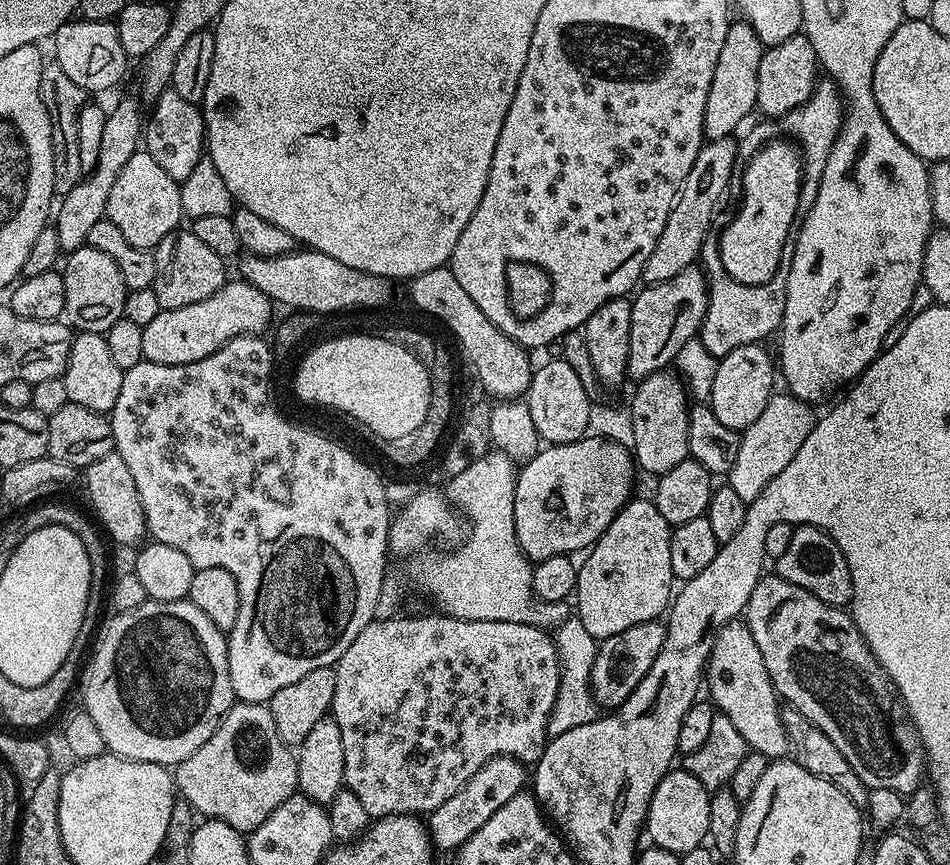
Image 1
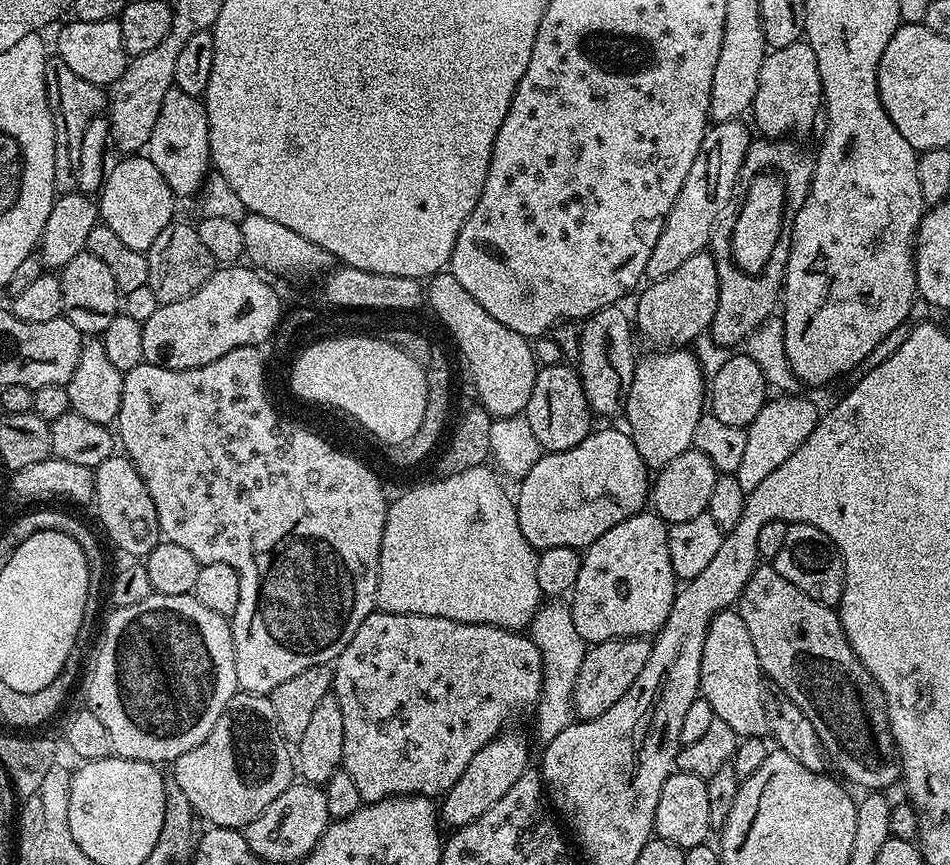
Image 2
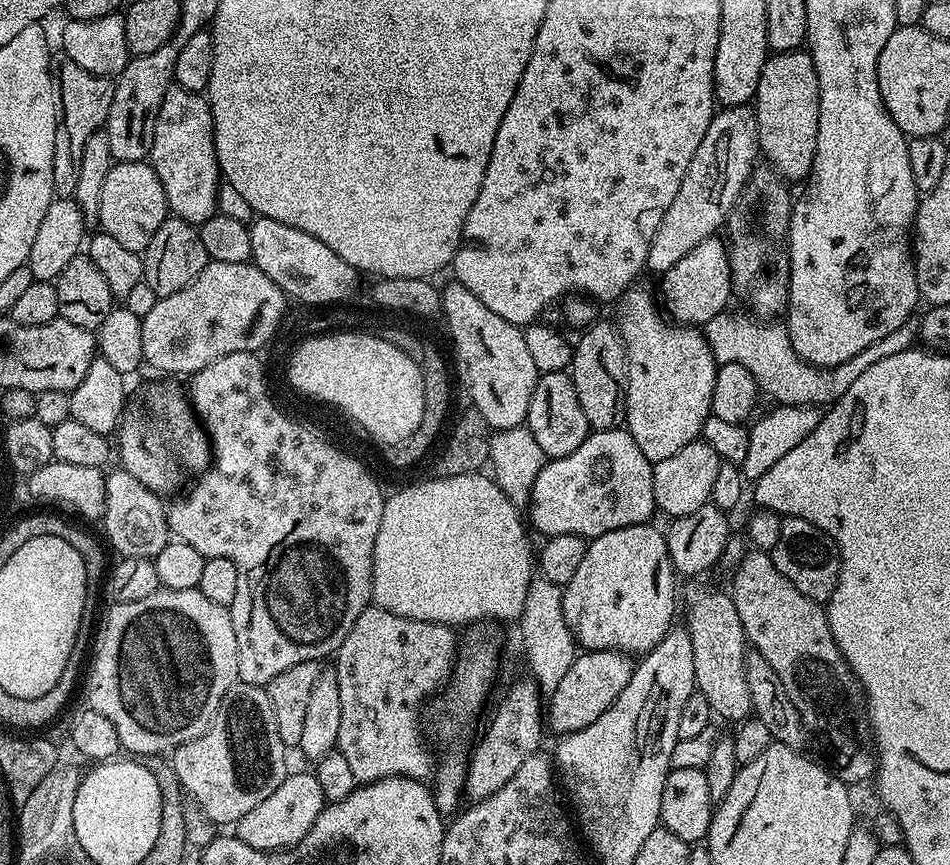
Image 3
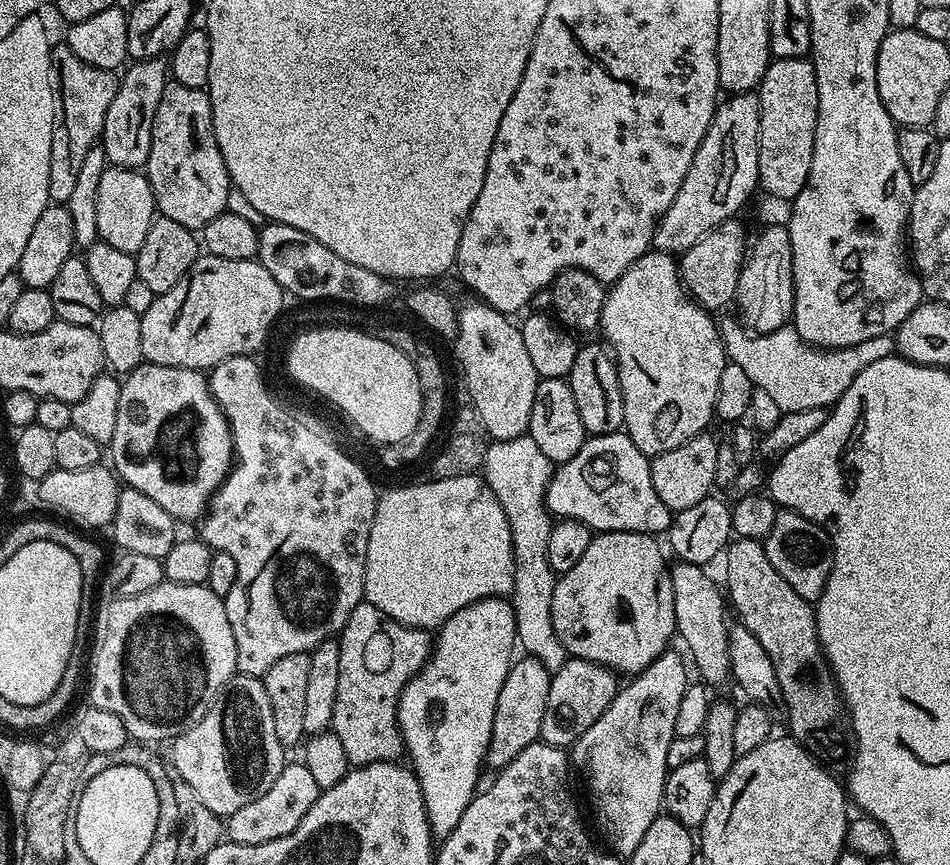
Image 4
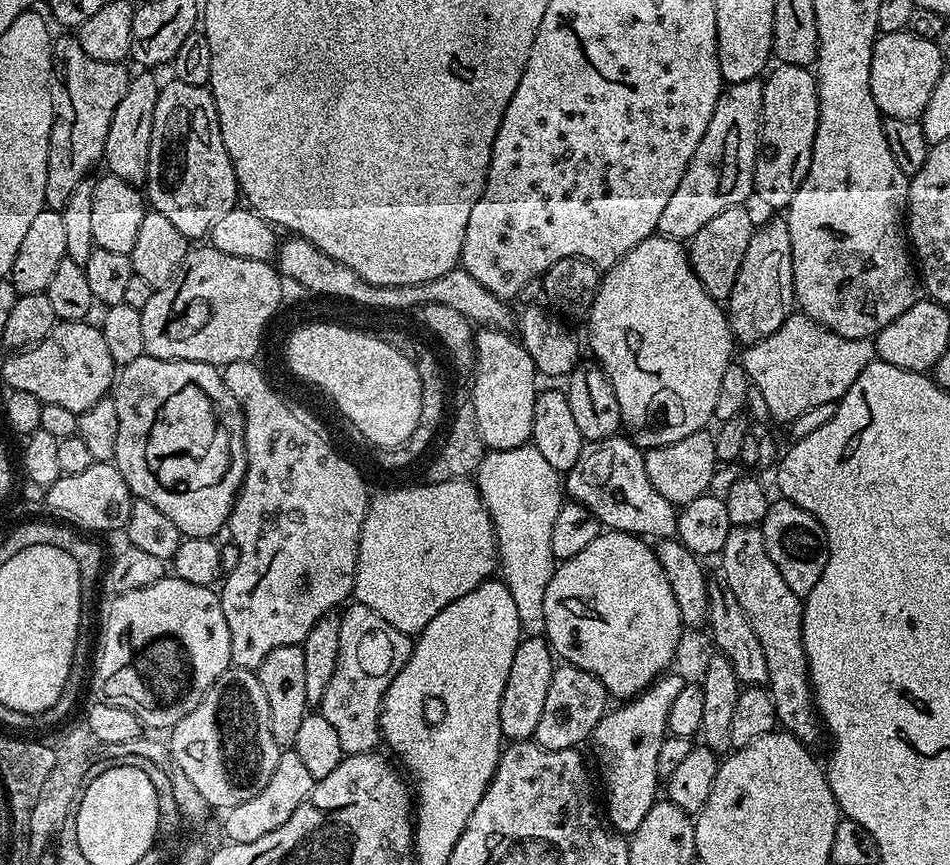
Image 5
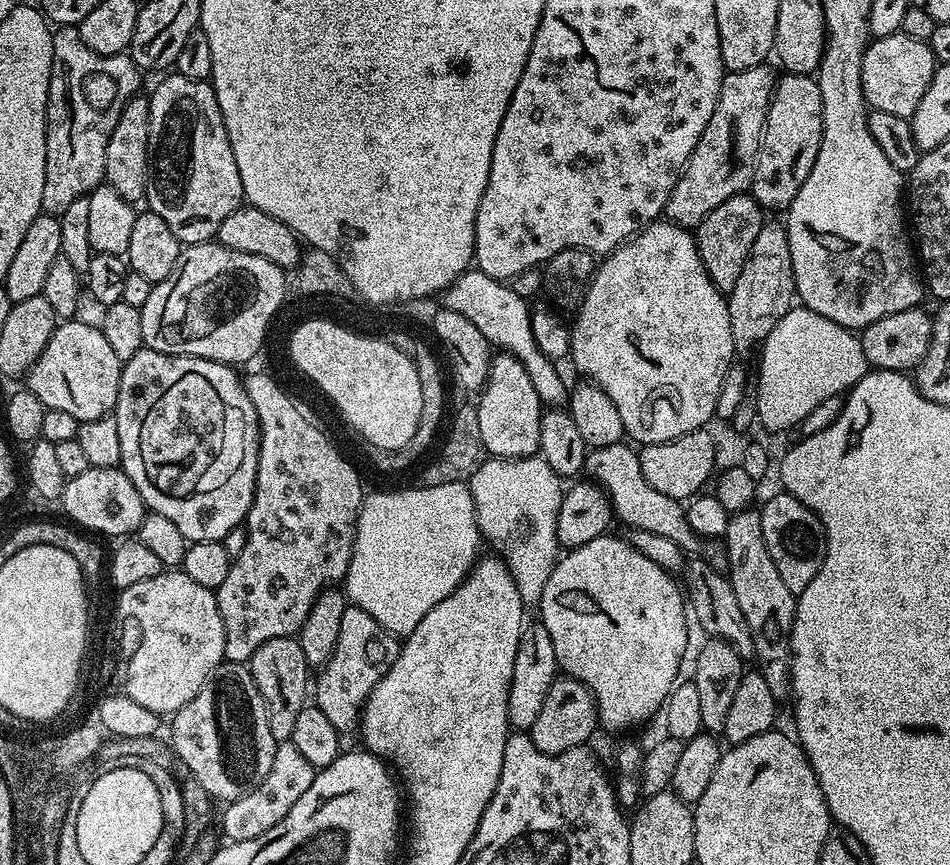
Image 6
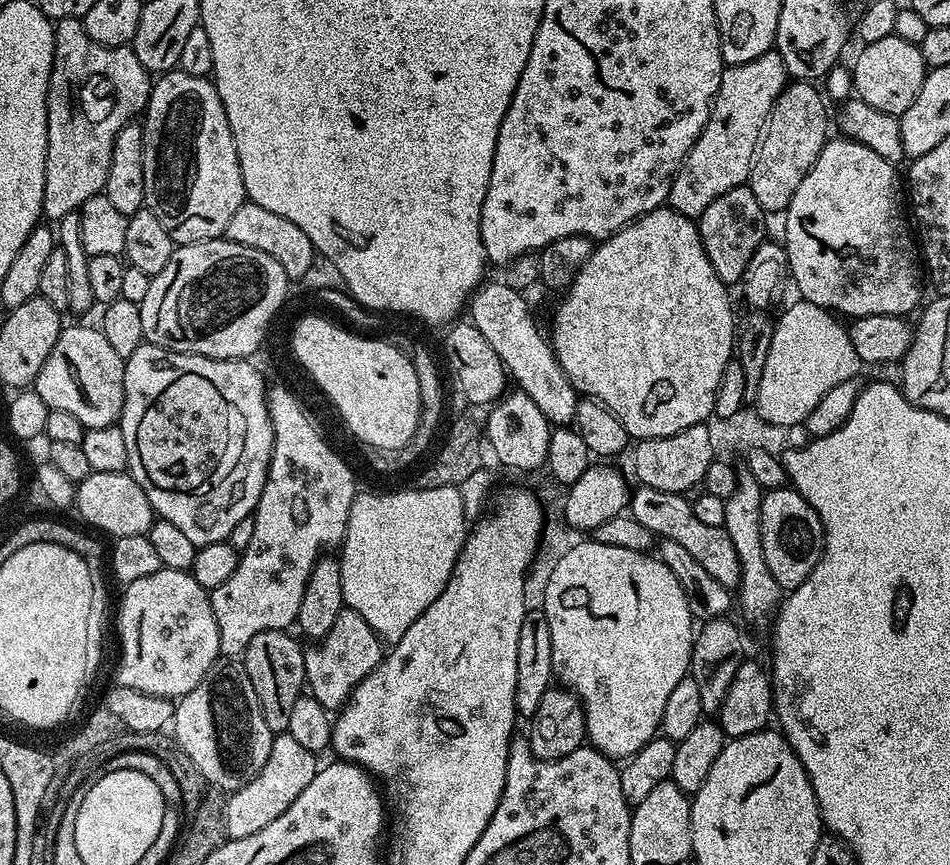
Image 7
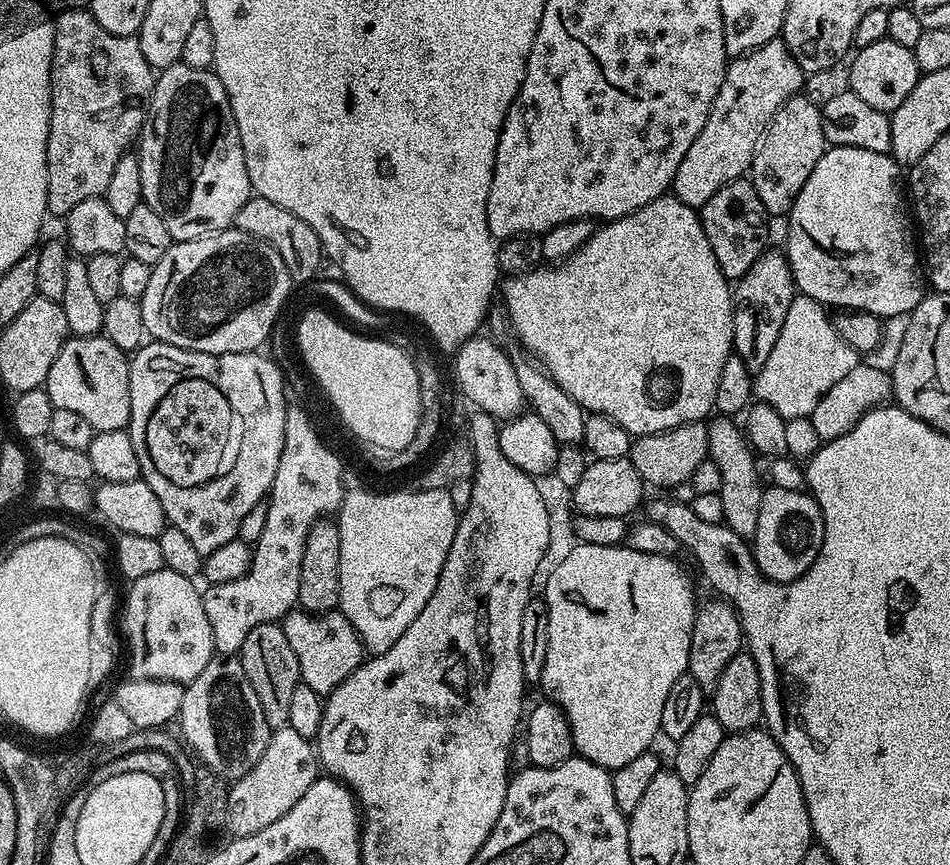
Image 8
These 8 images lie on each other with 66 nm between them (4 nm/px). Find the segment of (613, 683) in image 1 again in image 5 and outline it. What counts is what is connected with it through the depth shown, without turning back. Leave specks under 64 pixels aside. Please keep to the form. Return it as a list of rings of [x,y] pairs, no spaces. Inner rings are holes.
[[[561,663],[553,667],[550,691],[546,694],[546,703],[542,706],[542,719],[538,722],[534,739],[546,750],[576,748],[583,740],[587,741],[591,737],[592,731],[609,708],[608,690],[602,686],[598,678],[594,678],[594,674],[572,664]]]

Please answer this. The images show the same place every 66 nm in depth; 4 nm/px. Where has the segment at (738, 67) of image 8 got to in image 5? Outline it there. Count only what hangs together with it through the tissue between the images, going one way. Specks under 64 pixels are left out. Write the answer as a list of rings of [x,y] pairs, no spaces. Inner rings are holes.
[[[753,78],[746,82],[738,82],[737,84],[729,84],[721,91],[718,102],[714,106],[714,114],[710,114],[710,126],[706,126],[706,134],[702,134],[702,142],[698,142],[698,150],[694,150],[694,158],[690,158],[690,162],[686,166],[686,174],[682,174],[682,182],[678,182],[678,190],[674,190],[674,195],[670,198],[670,202],[666,202],[666,210],[662,210],[662,218],[658,218],[658,226],[656,232],[661,236],[668,236],[672,240],[681,242],[691,241],[694,234],[698,234],[698,230],[702,230],[702,226],[706,226],[706,222],[710,222],[710,218],[715,218],[717,214],[722,214],[722,210],[730,210],[745,203],[747,196],[753,195],[754,189],[752,179],[754,178],[754,170],[756,169],[756,158],[760,146],[760,125],[764,115],[764,85],[759,79]]]

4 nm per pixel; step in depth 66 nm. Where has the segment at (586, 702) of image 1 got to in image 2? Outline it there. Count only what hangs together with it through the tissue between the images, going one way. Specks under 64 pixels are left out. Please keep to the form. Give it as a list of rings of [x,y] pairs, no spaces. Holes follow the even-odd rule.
[[[552,598],[541,603],[532,619],[530,635],[538,646],[544,663],[542,690],[534,709],[534,715],[536,715],[536,736],[540,739],[541,745],[546,745],[554,738],[558,738],[558,734],[562,734],[562,730],[566,730],[568,724],[573,723],[574,682],[582,666],[586,641],[582,638],[582,634],[578,634],[578,626],[574,626],[574,614],[571,607],[560,598]]]

